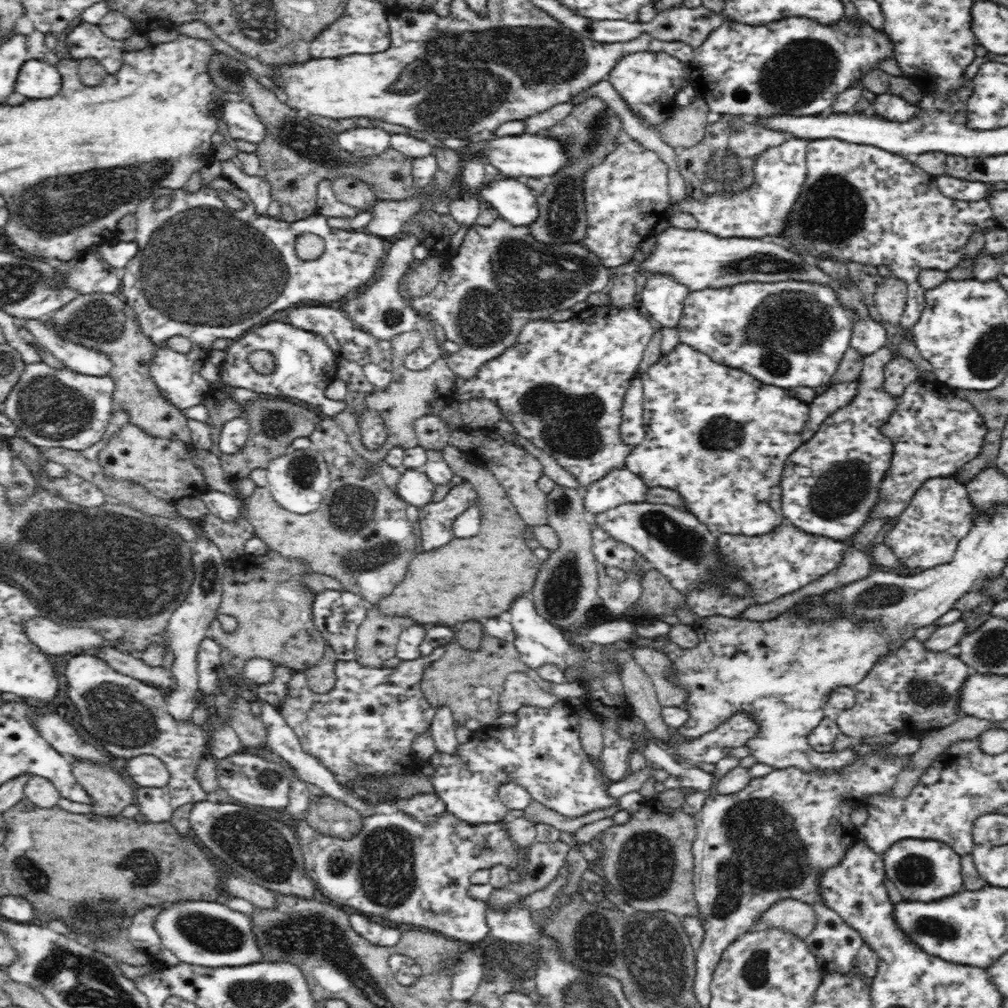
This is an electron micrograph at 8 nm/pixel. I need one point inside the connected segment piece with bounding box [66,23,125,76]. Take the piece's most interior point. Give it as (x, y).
(86, 41)

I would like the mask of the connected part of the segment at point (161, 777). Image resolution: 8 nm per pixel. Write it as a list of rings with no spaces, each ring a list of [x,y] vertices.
[[[153,754],[128,759],[126,767],[120,771],[144,789],[162,788],[171,777],[168,765]]]

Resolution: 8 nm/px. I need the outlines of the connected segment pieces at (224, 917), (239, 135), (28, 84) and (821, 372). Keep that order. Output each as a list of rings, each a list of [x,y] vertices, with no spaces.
[[[178,901],[160,906],[161,912],[155,917],[154,930],[158,933],[162,946],[171,950],[179,961],[196,966],[218,968],[220,966],[244,966],[262,962],[262,953],[252,935],[251,918],[242,912],[234,912],[217,901]]]
[[[232,98],[232,102],[225,102],[225,104],[222,119],[228,125],[232,138],[257,145],[264,142],[267,133],[266,126],[250,103]]]
[[[27,60],[17,81],[16,94],[26,94],[30,98],[52,98],[63,86],[62,74],[57,68],[40,60]]]
[[[801,280],[752,281],[726,288],[689,292],[676,329],[680,343],[707,354],[724,366],[746,372],[764,384],[784,389],[799,386],[816,389],[828,384],[835,376],[844,353],[849,349],[858,319],[857,310],[844,306],[829,284]]]

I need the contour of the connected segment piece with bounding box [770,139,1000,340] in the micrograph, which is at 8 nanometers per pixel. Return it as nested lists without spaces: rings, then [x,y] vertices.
[[[838,139],[810,140],[809,142],[810,144],[808,144],[806,154],[806,180],[804,180],[802,190],[800,190],[800,194],[798,194],[796,202],[792,204],[792,210],[790,210],[790,214],[788,214],[788,220],[786,220],[784,228],[782,228],[776,236],[772,236],[770,239],[786,247],[786,249],[790,249],[790,251],[794,251],[796,255],[800,255],[800,257],[804,257],[804,259],[810,261],[816,259],[834,259],[834,261],[840,261],[844,264],[847,264],[848,262],[857,262],[861,265],[870,264],[875,267],[888,267],[890,272],[893,274],[892,276],[906,283],[907,303],[900,321],[902,328],[907,329],[908,332],[906,335],[900,336],[902,340],[913,339],[913,334],[910,329],[914,326],[915,322],[918,322],[918,319],[922,318],[924,311],[925,289],[918,282],[918,275],[920,274],[920,271],[928,269],[949,271],[951,268],[954,268],[956,265],[964,262],[963,248],[974,232],[982,231],[982,234],[985,234],[988,229],[1000,228],[997,224],[997,220],[995,219],[990,203],[988,203],[986,199],[974,202],[973,200],[954,200],[952,198],[948,198],[946,195],[942,194],[942,191],[938,188],[935,175],[931,175],[929,172],[919,168],[903,155],[886,152],[884,149],[880,149],[872,145],[852,144],[848,143],[848,141]]]

